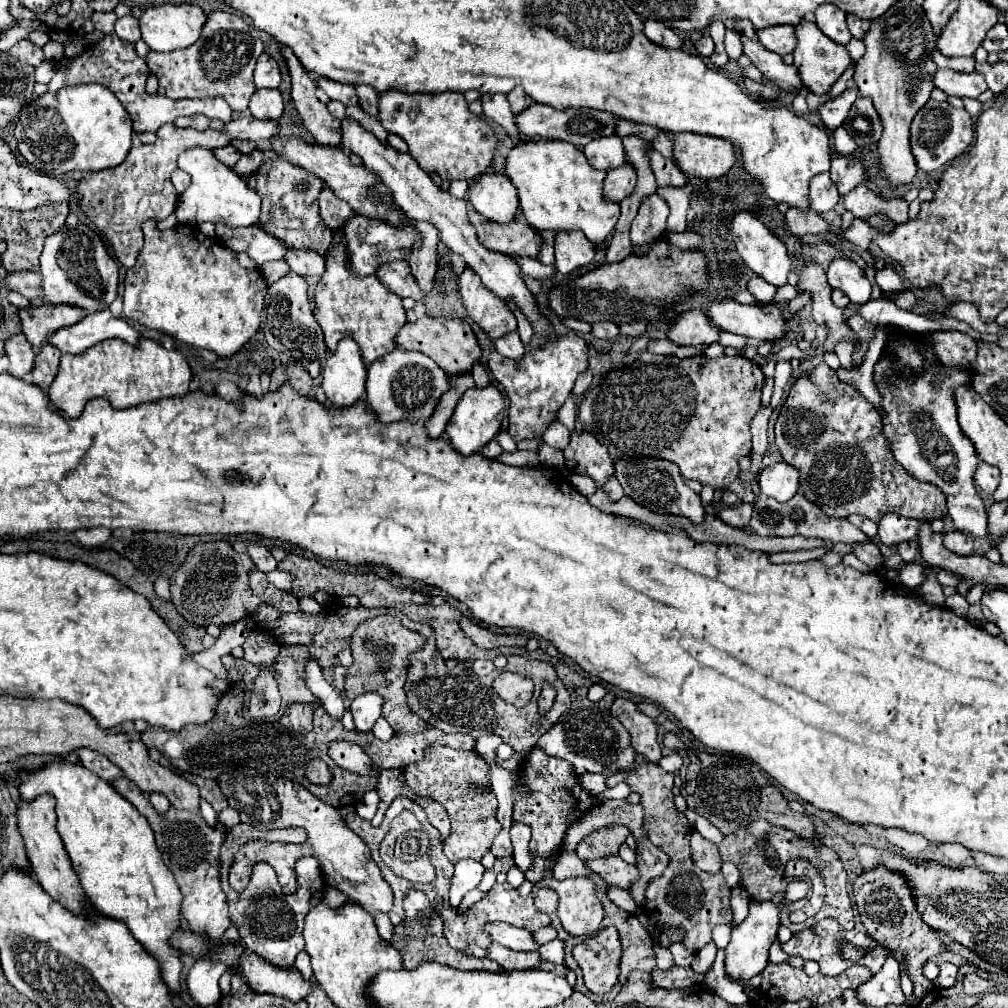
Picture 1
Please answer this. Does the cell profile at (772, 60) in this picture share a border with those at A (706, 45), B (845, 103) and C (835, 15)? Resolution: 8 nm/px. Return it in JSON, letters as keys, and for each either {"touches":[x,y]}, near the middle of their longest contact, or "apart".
{"A":"apart","B":"apart","C":"apart"}

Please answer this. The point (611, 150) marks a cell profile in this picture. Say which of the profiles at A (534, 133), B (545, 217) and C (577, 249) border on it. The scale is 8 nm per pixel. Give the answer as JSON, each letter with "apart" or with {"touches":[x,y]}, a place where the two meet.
{"A":{"touches":[599,136]},"B":{"touches":[591,165]},"C":"apart"}

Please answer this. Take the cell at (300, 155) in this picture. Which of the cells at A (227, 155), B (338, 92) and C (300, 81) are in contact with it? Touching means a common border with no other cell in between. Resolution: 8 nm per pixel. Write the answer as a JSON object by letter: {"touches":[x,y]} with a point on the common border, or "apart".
{"A":"apart","B":"apart","C":{"touches":[328,145]}}

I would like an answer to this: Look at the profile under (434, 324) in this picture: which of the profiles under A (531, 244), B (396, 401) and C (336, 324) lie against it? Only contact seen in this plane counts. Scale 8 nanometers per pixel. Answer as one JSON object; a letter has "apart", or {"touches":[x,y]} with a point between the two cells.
{"A":"apart","B":{"touches":[426,355]},"C":{"touches":[397,334]}}

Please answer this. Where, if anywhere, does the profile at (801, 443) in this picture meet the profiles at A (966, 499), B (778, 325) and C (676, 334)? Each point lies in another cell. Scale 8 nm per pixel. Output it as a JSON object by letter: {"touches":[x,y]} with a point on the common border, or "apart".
{"A":{"touches":[908,471]},"B":"apart","C":"apart"}

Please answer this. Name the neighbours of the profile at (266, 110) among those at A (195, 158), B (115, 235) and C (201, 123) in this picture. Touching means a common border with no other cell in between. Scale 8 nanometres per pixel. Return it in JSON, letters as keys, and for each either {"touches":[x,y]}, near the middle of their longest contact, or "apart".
{"A":"apart","B":{"touches":[261,119]},"C":"apart"}

